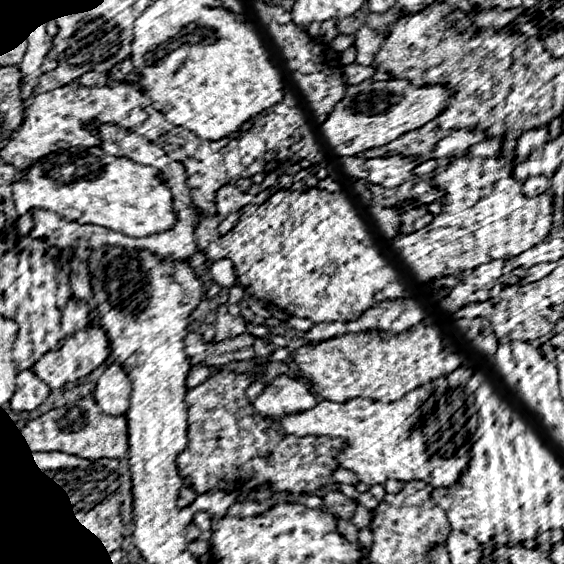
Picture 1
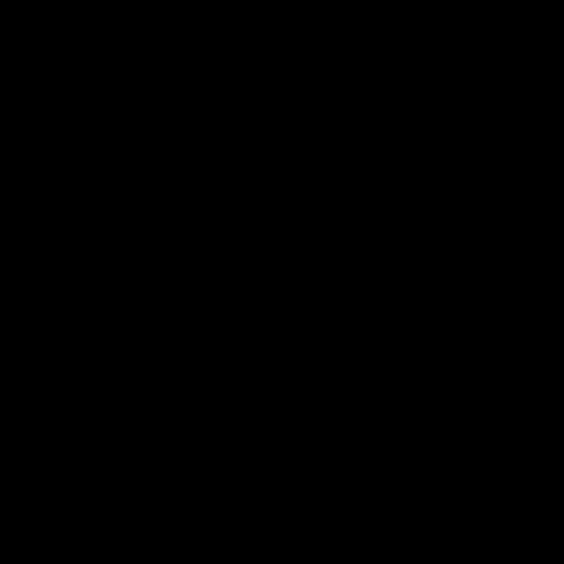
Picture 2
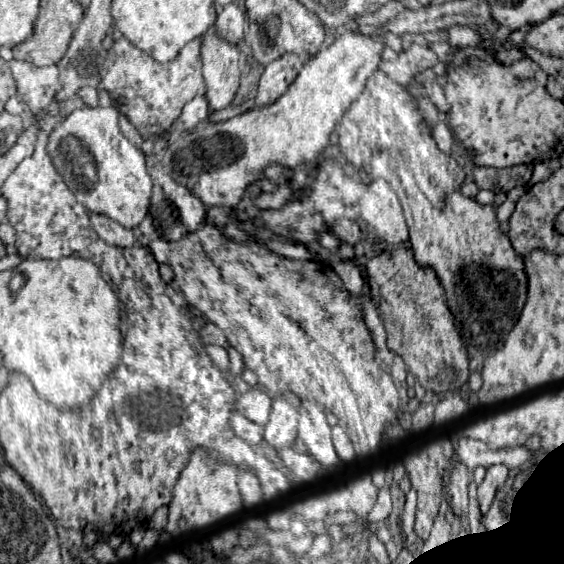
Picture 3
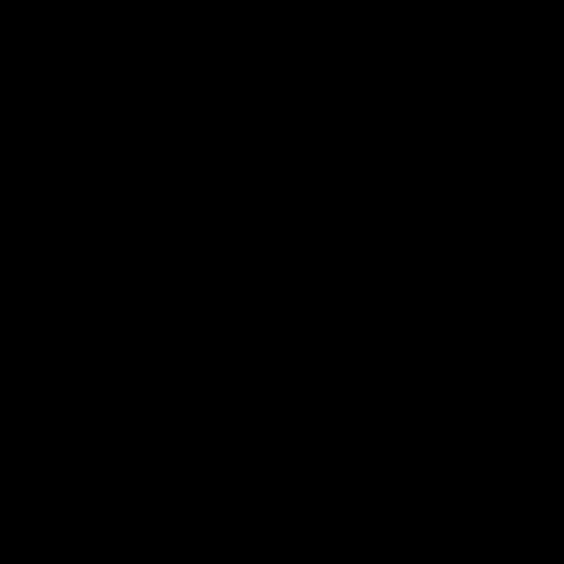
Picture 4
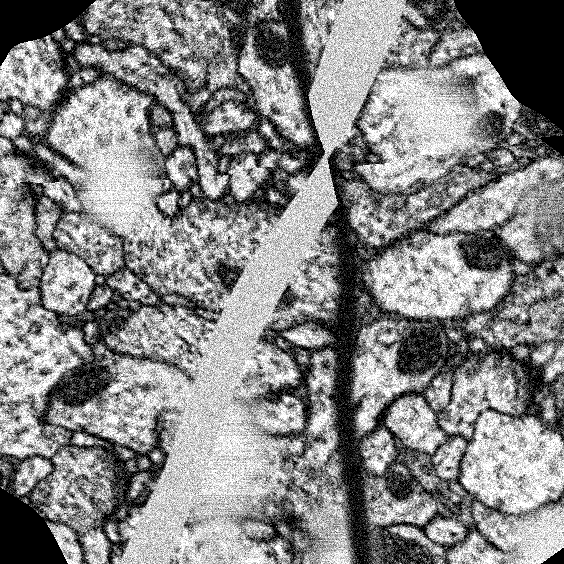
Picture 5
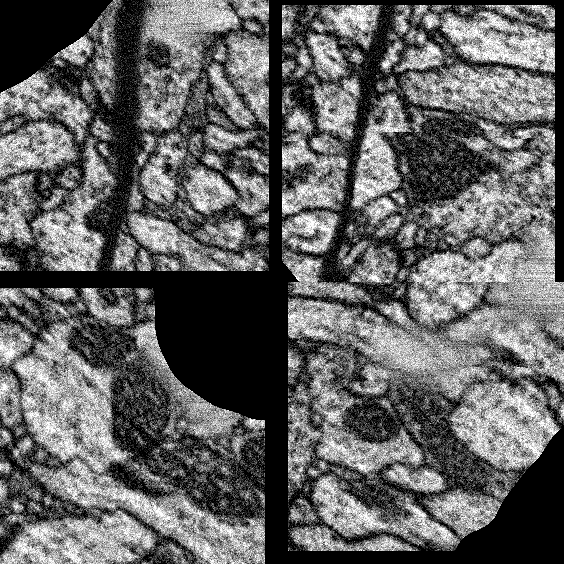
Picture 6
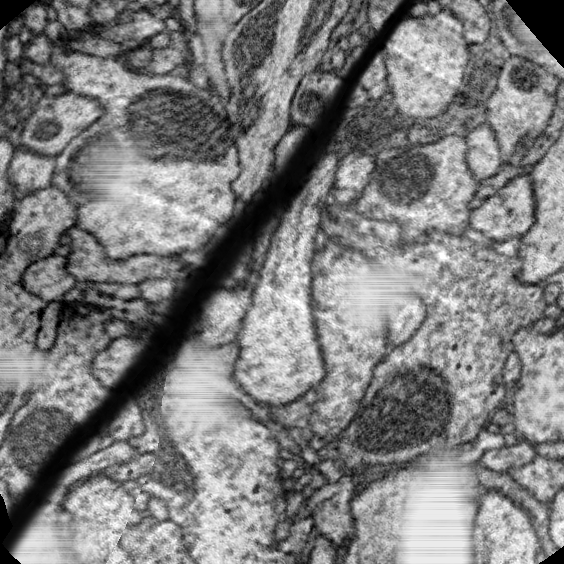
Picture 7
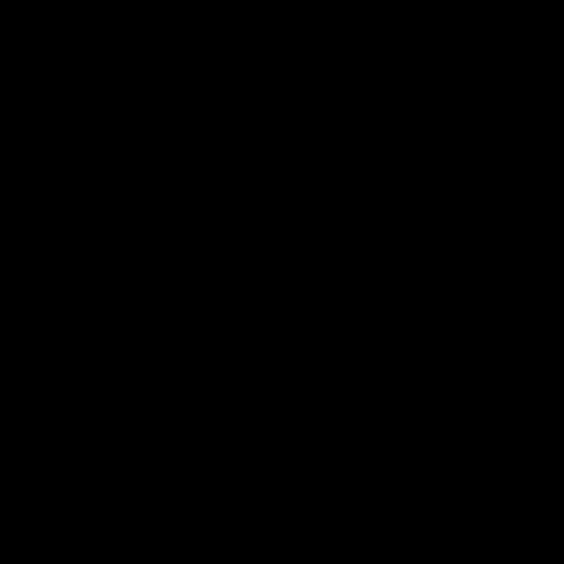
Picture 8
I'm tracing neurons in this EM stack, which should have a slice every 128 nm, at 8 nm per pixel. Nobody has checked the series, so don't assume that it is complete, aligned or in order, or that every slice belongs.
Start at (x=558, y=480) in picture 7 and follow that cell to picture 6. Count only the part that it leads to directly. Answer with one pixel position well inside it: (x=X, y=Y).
(x=371, y=279)

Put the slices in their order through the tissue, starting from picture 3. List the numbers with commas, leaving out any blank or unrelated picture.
3, 1, 5, 6, 7

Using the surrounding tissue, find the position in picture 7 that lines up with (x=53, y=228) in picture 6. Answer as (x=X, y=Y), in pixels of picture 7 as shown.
(x=188, y=515)

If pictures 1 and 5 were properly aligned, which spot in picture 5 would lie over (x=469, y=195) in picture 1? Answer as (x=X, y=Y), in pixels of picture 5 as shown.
(x=144, y=106)

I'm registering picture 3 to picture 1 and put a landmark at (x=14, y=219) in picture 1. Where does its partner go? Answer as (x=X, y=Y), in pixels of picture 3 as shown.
(x=102, y=106)

